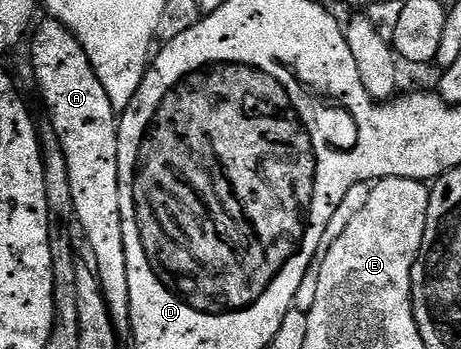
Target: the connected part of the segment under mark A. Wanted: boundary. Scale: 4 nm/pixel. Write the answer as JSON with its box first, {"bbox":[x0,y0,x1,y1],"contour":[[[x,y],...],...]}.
{"bbox":[31,18,131,333],"contour":[[[48,18],[46,22],[34,28],[31,67],[39,82],[43,103],[51,110],[49,118],[69,165],[77,227],[80,232],[83,230],[87,247],[95,254],[93,270],[99,277],[99,289],[107,302],[111,324],[116,332],[127,333],[131,330],[131,302],[129,265],[125,261],[125,241],[121,229],[117,113],[113,105],[109,105],[109,97],[105,97],[105,89],[101,81],[97,81],[97,73],[93,73],[93,65],[79,43],[79,35],[55,19]]]}

